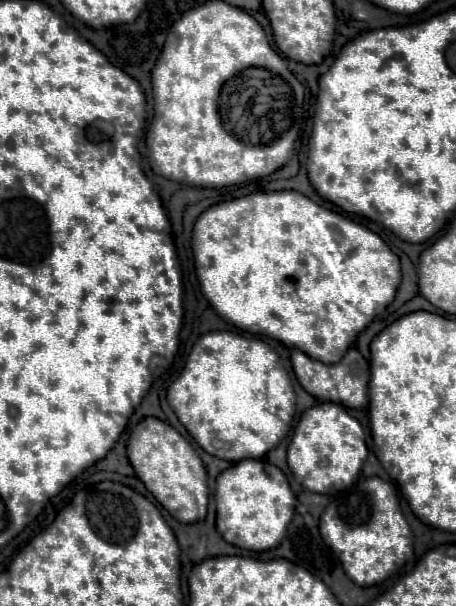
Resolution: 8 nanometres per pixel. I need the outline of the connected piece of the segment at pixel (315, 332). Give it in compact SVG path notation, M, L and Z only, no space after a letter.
M254 192L248 196L240 196L234 200L226 200L220 204L210 206L208 210L204 210L196 224L194 224L194 232L192 232L192 250L194 250L194 266L196 266L196 274L198 280L202 284L202 292L208 298L208 302L212 304L212 308L232 326L250 332L250 334L258 334L258 336L270 336L274 340L280 340L282 344L294 346L302 352L306 352L310 358L320 360L324 364L334 364L338 362L344 352L352 346L352 342L356 340L356 336L378 316L382 314L388 304L394 300L396 288L400 284L400 260L398 256L386 246L386 242L372 232L370 228L338 214L332 212L316 202L312 202L308 196L300 194L300 192Z

